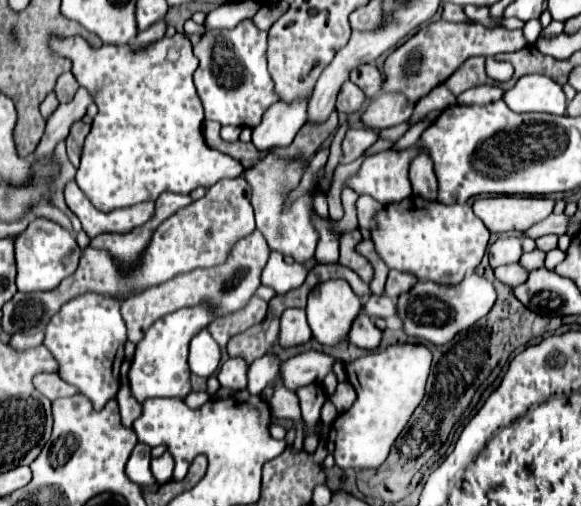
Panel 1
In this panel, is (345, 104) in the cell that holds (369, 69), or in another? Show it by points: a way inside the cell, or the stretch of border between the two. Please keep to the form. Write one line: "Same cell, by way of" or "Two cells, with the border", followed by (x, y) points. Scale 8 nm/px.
Two cells, with the border (350, 81), (356, 84), (356, 86), (358, 86), (358, 88), (360, 88), (360, 90), (364, 92), (368, 100)

